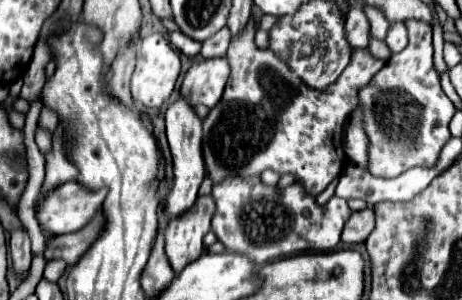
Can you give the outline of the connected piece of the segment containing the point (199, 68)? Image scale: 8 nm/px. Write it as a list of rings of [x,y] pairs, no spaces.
[[[215,57],[201,63],[193,63],[183,77],[181,97],[189,101],[189,105],[205,105],[211,109],[221,99],[227,79],[227,57]]]

